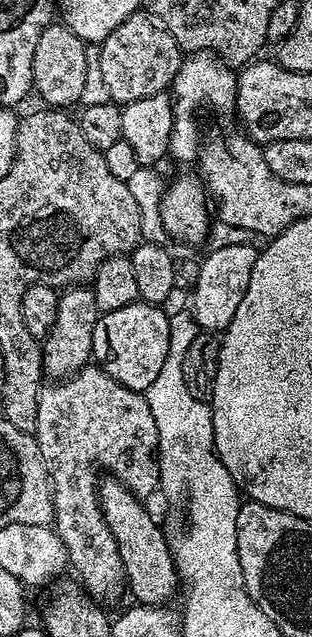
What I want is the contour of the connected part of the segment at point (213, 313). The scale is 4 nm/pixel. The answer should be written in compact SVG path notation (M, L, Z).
M253 242L244 245L218 245L207 259L201 260L200 277L196 277L196 285L189 296L191 299L188 310L203 332L221 333L229 327L232 317L236 317L236 309L240 309L240 301L244 301L248 281L256 265L259 248L254 246Z

